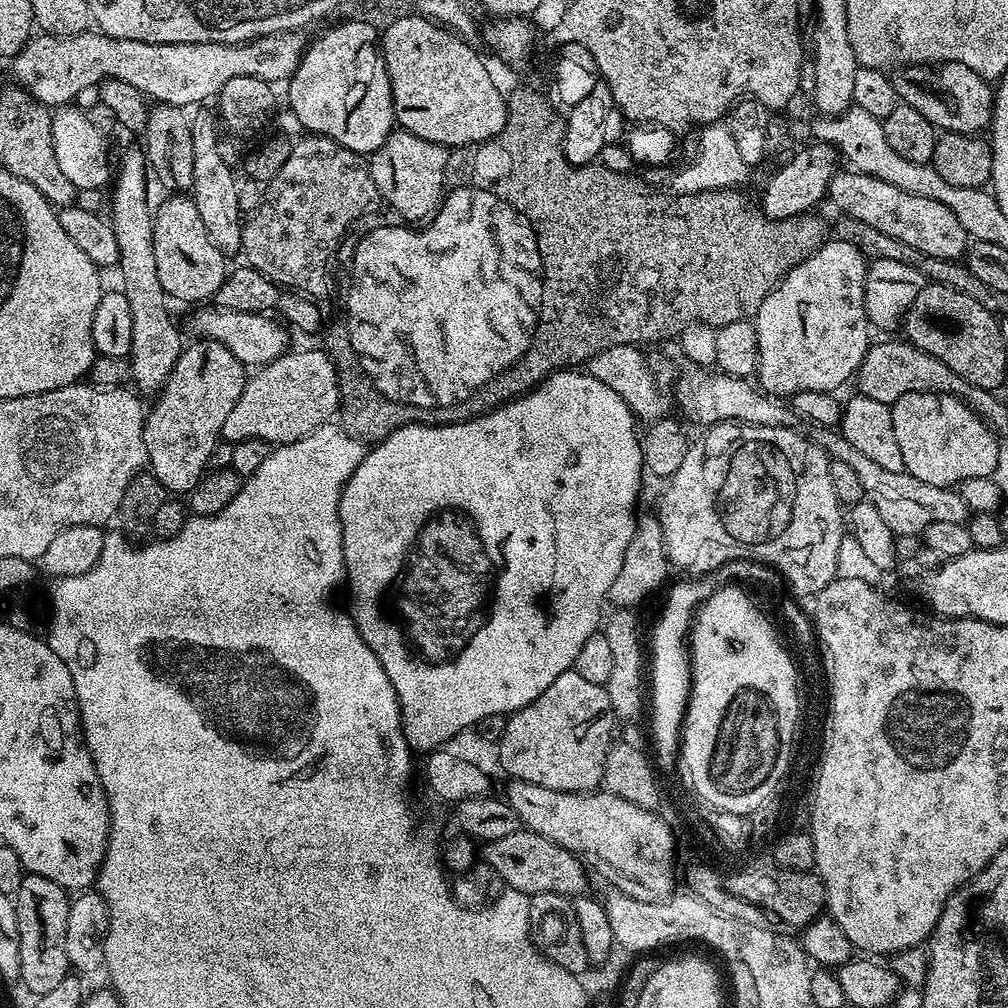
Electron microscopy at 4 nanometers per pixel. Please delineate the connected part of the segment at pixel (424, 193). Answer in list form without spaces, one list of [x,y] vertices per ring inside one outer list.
[[[393,130],[386,138],[386,142],[382,142],[378,151],[371,153],[370,167],[376,183],[376,191],[382,197],[382,200],[385,200],[392,207],[390,208],[391,211],[401,221],[416,222],[412,220],[420,220],[419,222],[424,222],[439,209],[442,197],[446,192],[444,171],[446,170],[448,154],[449,149],[445,145],[426,142],[426,138],[418,138],[403,130]]]

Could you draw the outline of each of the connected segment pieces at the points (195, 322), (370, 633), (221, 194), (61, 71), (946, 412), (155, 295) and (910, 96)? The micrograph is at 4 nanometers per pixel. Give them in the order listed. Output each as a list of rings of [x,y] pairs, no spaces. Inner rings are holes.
[[[215,306],[197,308],[200,309],[188,320],[188,328],[193,332],[193,337],[213,340],[226,346],[226,350],[230,350],[230,354],[234,354],[234,358],[238,358],[238,362],[242,362],[245,366],[263,366],[272,360],[277,360],[278,357],[289,351],[289,329],[279,319],[273,318],[271,315],[262,312],[238,312]]]
[[[553,370],[546,379],[540,381],[531,392],[509,400],[507,404],[501,404],[499,408],[493,408],[491,412],[484,412],[481,416],[473,416],[470,420],[460,420],[457,424],[418,424],[411,423],[394,430],[385,440],[367,449],[364,460],[354,470],[354,474],[348,479],[347,484],[340,492],[340,524],[344,527],[344,570],[346,573],[346,585],[352,591],[352,608],[350,615],[356,621],[356,629],[360,636],[382,662],[382,670],[386,670],[386,678],[394,686],[396,701],[400,704],[400,717],[404,723],[404,737],[408,740],[409,749],[428,754],[439,749],[445,742],[464,729],[471,729],[482,718],[490,715],[502,715],[507,717],[513,712],[522,710],[522,706],[530,706],[558,674],[569,671],[575,665],[579,651],[589,638],[598,632],[602,624],[602,613],[605,611],[604,604],[608,600],[608,591],[618,578],[618,570],[622,570],[622,558],[626,554],[626,546],[630,546],[630,538],[634,538],[638,511],[636,512],[636,495],[640,492],[640,472],[645,471],[644,459],[640,453],[640,436],[638,435],[638,421],[632,412],[610,390],[610,386],[602,386],[598,378],[589,376],[584,370]]]
[[[215,115],[195,117],[192,120],[192,137],[194,138],[194,182],[190,189],[190,199],[198,210],[198,218],[202,218],[202,226],[206,226],[206,234],[210,234],[210,242],[218,246],[225,258],[239,253],[244,247],[242,234],[244,225],[240,216],[240,192],[236,189],[234,170],[222,160],[222,136],[216,133],[218,120]]]
[[[99,30],[81,32],[79,36],[36,34],[17,56],[11,57],[10,64],[12,64],[12,76],[16,79],[13,81],[32,99],[45,106],[71,105],[79,92],[84,92],[87,88],[95,89],[103,80],[120,79],[136,87],[149,101],[187,109],[188,104],[200,104],[207,96],[219,97],[222,86],[226,86],[230,78],[253,76],[269,82],[291,80],[300,64],[300,59],[304,56],[306,47],[304,35],[305,33],[300,30],[279,32],[257,40],[249,40],[247,44],[151,44],[119,40],[113,36],[105,36]]]
[[[907,392],[891,405],[891,410],[894,434],[898,438],[898,447],[902,449],[904,471],[914,478],[922,478],[922,482],[930,482],[930,486],[950,488],[959,486],[966,478],[982,478],[995,473],[996,463],[1000,460],[997,433],[957,396],[938,392]]]
[[[139,147],[130,149],[121,158],[120,169],[115,169],[114,179],[110,184],[110,223],[115,241],[118,242],[118,271],[120,270],[120,276],[124,279],[122,291],[126,302],[130,302],[130,314],[134,314],[134,331],[128,351],[132,366],[131,383],[137,384],[135,387],[141,393],[156,394],[164,387],[168,375],[174,370],[182,351],[182,343],[180,344],[180,332],[176,329],[175,322],[168,320],[168,312],[164,309],[166,297],[162,282],[158,282],[158,266],[154,266],[153,213],[150,208],[148,212],[148,176],[150,180],[143,151]]]
[[[945,60],[935,66],[908,66],[897,72],[900,73],[892,76],[892,85],[901,101],[914,106],[941,133],[961,132],[971,136],[983,133],[983,128],[985,131],[991,125],[993,85],[970,70],[970,66]]]

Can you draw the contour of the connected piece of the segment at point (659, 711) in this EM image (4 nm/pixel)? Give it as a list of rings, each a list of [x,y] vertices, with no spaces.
[[[735,563],[723,564],[711,574],[699,578],[688,578],[685,584],[676,584],[668,601],[664,604],[664,613],[656,624],[656,629],[650,632],[650,708],[652,704],[652,728],[654,738],[664,740],[664,744],[676,744],[676,748],[668,748],[668,752],[678,750],[678,740],[682,725],[688,722],[684,708],[684,696],[690,686],[695,685],[695,667],[692,661],[697,657],[695,635],[692,629],[698,629],[699,614],[705,609],[704,603],[718,590],[734,590],[741,587],[737,579],[740,566]]]

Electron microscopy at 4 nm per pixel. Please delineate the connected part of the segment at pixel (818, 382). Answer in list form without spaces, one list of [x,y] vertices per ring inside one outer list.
[[[829,239],[810,258],[794,266],[776,289],[758,306],[754,323],[758,338],[758,362],[754,373],[759,387],[773,398],[791,398],[800,391],[835,393],[855,377],[868,353],[870,325],[864,310],[864,283],[868,281],[869,261],[850,242]]]

